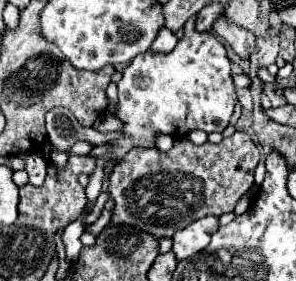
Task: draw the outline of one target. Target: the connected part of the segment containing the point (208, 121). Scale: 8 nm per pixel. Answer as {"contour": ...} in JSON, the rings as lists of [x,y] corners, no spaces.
{"contour":[[[191,17],[183,29],[185,29],[185,35],[171,53],[161,55],[161,53],[145,51],[137,55],[129,63],[129,67],[123,71],[123,79],[117,83],[119,87],[117,117],[125,123],[123,131],[127,133],[127,139],[111,141],[113,147],[109,149],[109,153],[97,157],[97,169],[89,177],[89,185],[85,187],[89,203],[83,209],[81,217],[73,221],[71,225],[67,225],[61,235],[67,263],[77,261],[79,251],[83,247],[79,237],[83,235],[85,219],[93,211],[95,201],[101,193],[103,165],[107,159],[115,157],[119,161],[133,147],[151,147],[155,145],[155,137],[159,133],[171,133],[175,137],[183,137],[193,129],[203,129],[211,133],[211,131],[223,131],[229,125],[237,97],[235,97],[235,87],[231,79],[231,67],[229,67],[231,63],[227,59],[225,47],[223,43],[219,43],[219,39],[213,33],[197,33],[195,17]]]}

